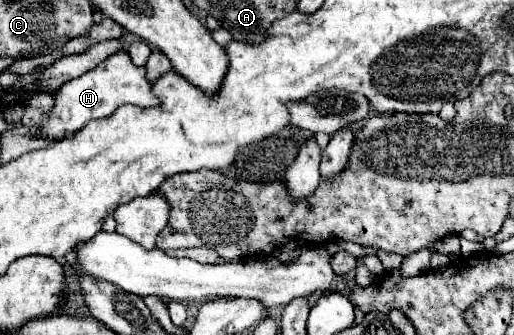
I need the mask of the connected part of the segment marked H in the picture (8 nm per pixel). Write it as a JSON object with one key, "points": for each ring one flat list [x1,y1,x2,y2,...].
{"points":[[118,51,102,61,94,71,64,83,54,93,54,109,50,115,40,109,26,107,22,115,22,125,26,127,42,127,42,135,48,139,62,139,70,133,80,131,88,121,102,119,112,115,120,105,132,103,138,107,160,105,160,99,152,93,152,83,146,79,146,67,136,67,126,51]]}

